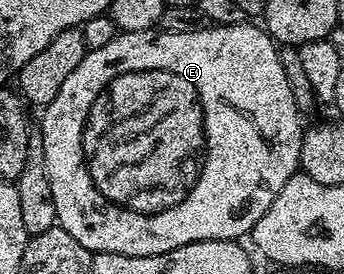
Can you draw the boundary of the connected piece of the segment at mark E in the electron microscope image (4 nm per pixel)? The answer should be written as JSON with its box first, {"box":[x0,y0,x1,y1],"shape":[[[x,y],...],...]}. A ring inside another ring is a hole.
{"box":[40,24,304,257],"shape":[[[211,24],[200,31],[187,33],[163,33],[154,29],[119,32],[112,43],[107,43],[101,51],[87,52],[86,60],[80,63],[76,71],[72,71],[68,79],[64,79],[56,99],[41,110],[40,136],[44,139],[44,163],[52,183],[52,203],[56,203],[57,224],[68,231],[68,235],[72,235],[80,247],[89,249],[91,254],[147,257],[176,251],[176,247],[184,247],[188,243],[238,241],[245,233],[247,236],[253,230],[256,219],[260,219],[260,215],[272,207],[272,199],[276,199],[280,187],[284,187],[284,183],[299,172],[304,124],[303,114],[294,98],[294,88],[288,83],[288,75],[284,75],[284,67],[280,63],[279,46],[265,28],[258,26],[257,29],[254,25],[257,24]]]}

